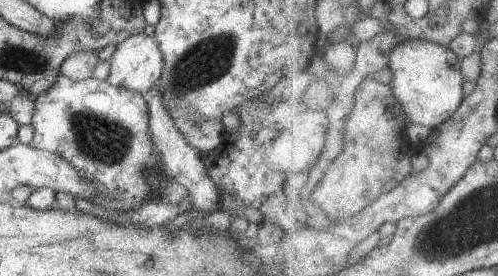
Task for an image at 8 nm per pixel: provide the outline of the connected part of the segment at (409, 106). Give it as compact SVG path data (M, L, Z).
M407 39L392 50L390 66L394 70L391 84L402 102L411 123L440 128L456 115L467 96L463 61L449 45L425 39Z

